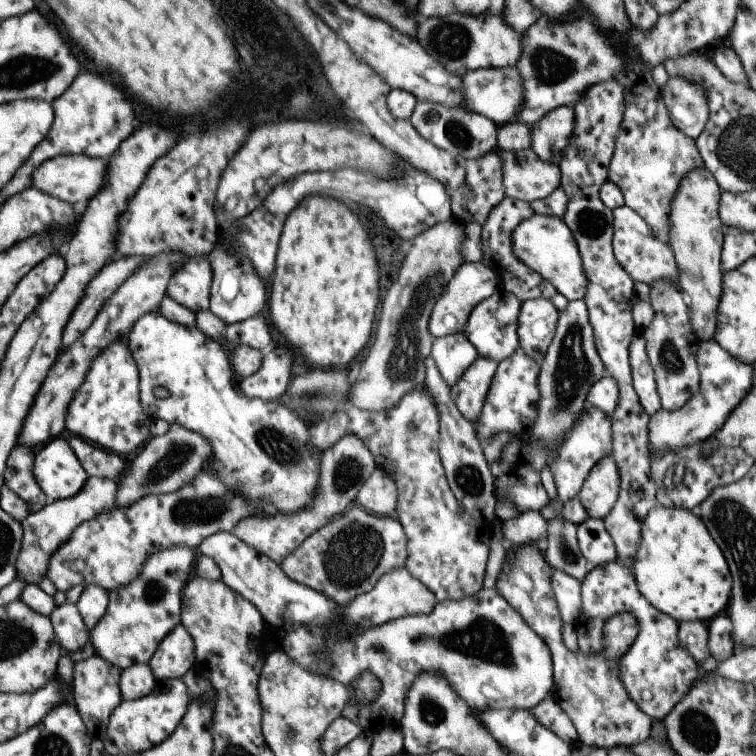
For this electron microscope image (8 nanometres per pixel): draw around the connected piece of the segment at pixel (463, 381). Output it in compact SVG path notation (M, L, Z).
M478 356L459 380L450 386L449 396L459 414L467 422L475 422L479 418L497 363L489 358Z

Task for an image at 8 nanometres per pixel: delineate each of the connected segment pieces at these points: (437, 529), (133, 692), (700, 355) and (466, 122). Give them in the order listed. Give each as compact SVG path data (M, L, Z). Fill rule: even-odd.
M417 388L407 392L395 406L381 412L365 412L349 403L309 426L309 442L315 450L321 452L333 446L345 434L357 436L369 448L376 466L395 482L397 500L394 518L399 521L406 536L405 570L420 580L421 584L435 595L437 602L444 600L459 602L463 598L475 596L482 589L481 582L485 574L487 554L489 554L488 542L481 542L477 522L463 510L463 506L455 500L448 487L439 452L437 452L439 416L437 416L433 398L425 392L425 389Z
M132 664L120 671L119 692L121 701L135 700L151 692L156 678L148 664Z
M715 340L700 341L696 351L696 363L699 376L698 389L678 411L659 409L649 415L647 424L647 452L649 460L655 452L665 452L665 449L679 450L697 442L705 442L713 436L731 410L739 404L739 400L749 392L753 380L753 367L731 358Z
M416 101L410 114L413 128L434 147L440 148L451 156L474 159L497 150L496 129L498 126L488 118L471 113L467 108L449 108L427 101Z

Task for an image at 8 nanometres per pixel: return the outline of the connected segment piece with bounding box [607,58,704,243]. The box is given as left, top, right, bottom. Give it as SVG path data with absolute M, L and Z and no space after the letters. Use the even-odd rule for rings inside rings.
M631 58L625 64L625 70L631 70L636 85L631 90L623 91L625 110L607 166L607 178L621 191L624 205L635 210L645 220L657 240L667 243L669 204L679 188L679 182L687 172L704 164L694 141L671 124L660 90L651 79L650 68L641 64L640 60Z

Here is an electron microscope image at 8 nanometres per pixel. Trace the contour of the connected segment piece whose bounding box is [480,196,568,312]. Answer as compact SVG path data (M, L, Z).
M507 196L503 197L503 200L497 206L494 206L486 216L485 224L481 225L480 236L483 260L480 261L495 273L499 286L516 296L521 303L527 299L544 298L550 300L558 312L561 312L565 310L568 300L561 296L549 282L542 279L537 272L533 272L533 270L529 270L528 266L521 264L511 252L511 240L509 240L511 230L525 218L528 219L533 213L528 202L515 200Z

